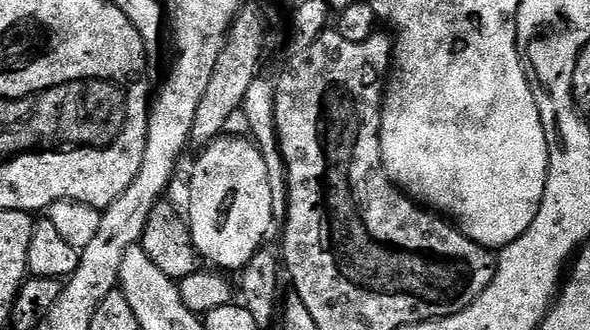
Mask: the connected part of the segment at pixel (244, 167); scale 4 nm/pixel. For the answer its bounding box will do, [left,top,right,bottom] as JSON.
[188,136,275,272]

